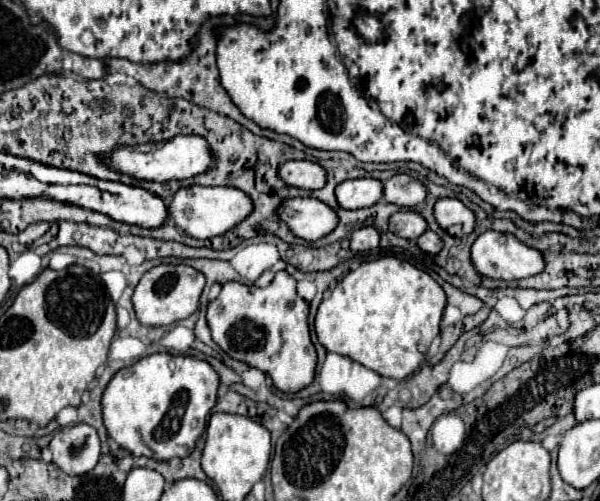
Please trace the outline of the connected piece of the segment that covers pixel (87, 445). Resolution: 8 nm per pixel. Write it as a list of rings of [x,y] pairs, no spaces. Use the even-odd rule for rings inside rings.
[[[73,425],[57,431],[49,443],[53,463],[67,475],[91,471],[101,455],[101,441],[91,425]]]

